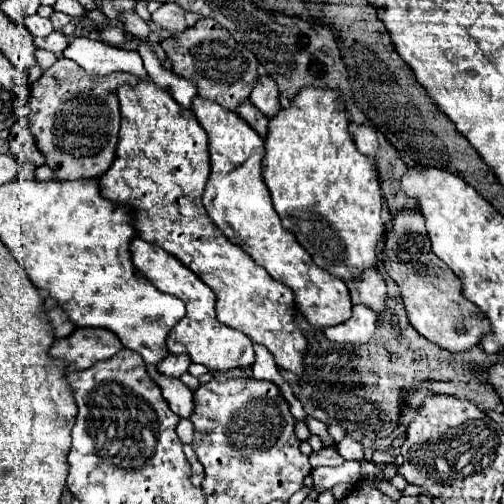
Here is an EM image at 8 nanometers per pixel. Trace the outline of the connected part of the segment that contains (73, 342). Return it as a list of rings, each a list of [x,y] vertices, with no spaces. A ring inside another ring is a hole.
[[[77,328],[71,336],[55,340],[49,354],[51,358],[61,360],[67,372],[73,372],[113,358],[121,348],[121,342],[109,330]]]

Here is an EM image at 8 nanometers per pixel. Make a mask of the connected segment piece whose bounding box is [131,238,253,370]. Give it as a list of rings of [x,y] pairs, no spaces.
[[[133,238],[131,242],[131,256],[135,268],[159,290],[171,296],[177,296],[185,302],[187,314],[185,318],[169,332],[167,348],[173,354],[189,354],[189,358],[197,364],[207,366],[209,370],[231,370],[231,368],[249,368],[253,364],[253,348],[251,340],[235,328],[221,324],[215,318],[215,294],[213,290],[203,284],[195,272],[191,272],[185,264],[181,264],[173,254],[157,248],[141,238]]]

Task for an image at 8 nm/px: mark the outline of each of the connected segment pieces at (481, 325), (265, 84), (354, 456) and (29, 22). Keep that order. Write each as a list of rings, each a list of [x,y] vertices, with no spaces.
[[[403,210],[391,222],[391,232],[385,236],[385,270],[401,288],[401,298],[411,326],[433,344],[461,354],[479,346],[483,336],[491,332],[491,322],[481,310],[463,296],[461,280],[451,268],[431,250],[425,220],[419,212]]]
[[[259,76],[257,84],[253,88],[253,96],[249,96],[249,102],[253,106],[257,106],[269,120],[275,118],[277,112],[281,110],[277,84],[273,84],[273,80],[269,76]]]
[[[345,432],[345,436],[343,436],[343,440],[337,444],[337,450],[341,452],[341,456],[345,456],[345,460],[365,460],[361,442],[353,440],[347,432]]]
[[[39,14],[27,16],[27,18],[25,18],[25,26],[27,26],[27,30],[29,30],[33,36],[45,36],[45,34],[51,34],[51,32],[53,32],[51,20],[49,20],[49,18],[41,18]]]

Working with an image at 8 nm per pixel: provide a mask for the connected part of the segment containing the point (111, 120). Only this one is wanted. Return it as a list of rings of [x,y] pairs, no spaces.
[[[61,58],[31,84],[39,86],[31,90],[29,100],[31,134],[35,136],[39,152],[45,156],[45,164],[53,170],[57,180],[95,178],[111,166],[121,120],[117,88],[125,82],[137,84],[135,76],[117,74],[111,78],[115,78],[115,84],[111,84],[107,76],[101,80],[85,76],[77,64]]]

